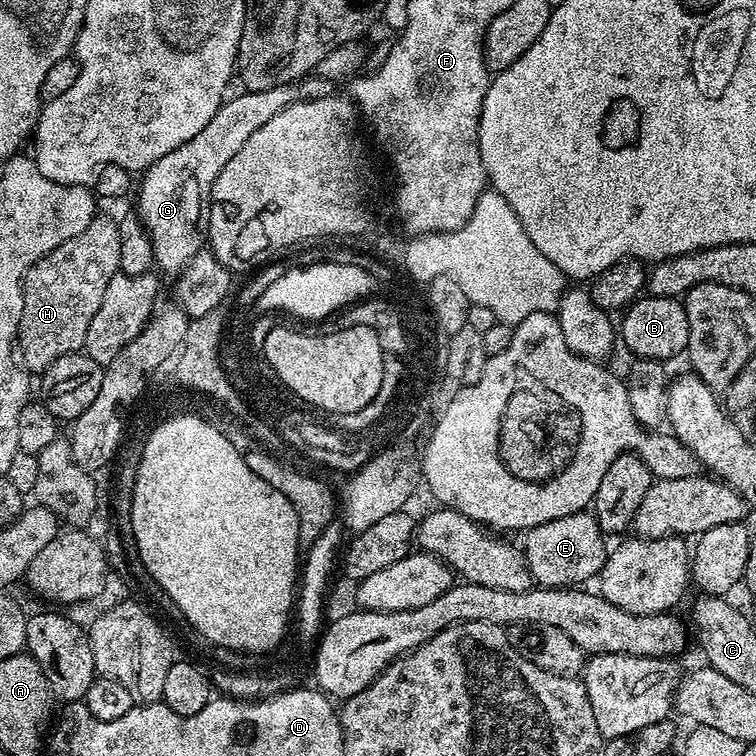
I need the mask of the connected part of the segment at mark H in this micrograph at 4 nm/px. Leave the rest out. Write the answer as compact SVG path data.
M95 224L83 229L84 241L69 250L68 265L58 269L49 284L24 284L22 318L20 329L16 331L16 344L22 346L26 342L28 346L26 368L29 373L42 374L58 358L83 349L90 321L106 295L110 278L116 275L121 237L116 236L115 227Z

